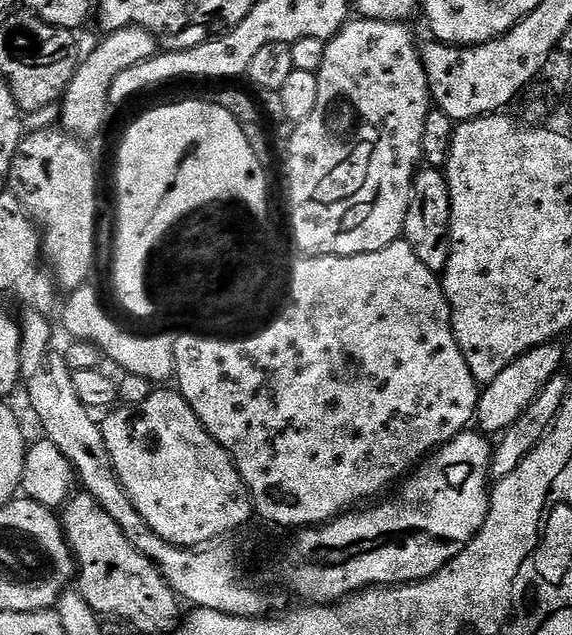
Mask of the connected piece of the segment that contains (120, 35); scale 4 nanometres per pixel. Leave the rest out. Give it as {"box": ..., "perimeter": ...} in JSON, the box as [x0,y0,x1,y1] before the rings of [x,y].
{"box":[59,27,157,141],"perimeter":[[[127,27],[107,32],[101,38],[98,49],[94,49],[94,53],[90,53],[90,57],[79,60],[70,85],[64,90],[62,102],[59,104],[59,122],[62,124],[63,130],[84,141],[88,141],[91,135],[98,134],[100,126],[104,123],[104,114],[110,111],[108,90],[114,77],[118,77],[118,73],[130,69],[130,65],[138,65],[157,54],[156,38],[146,29]]]}

